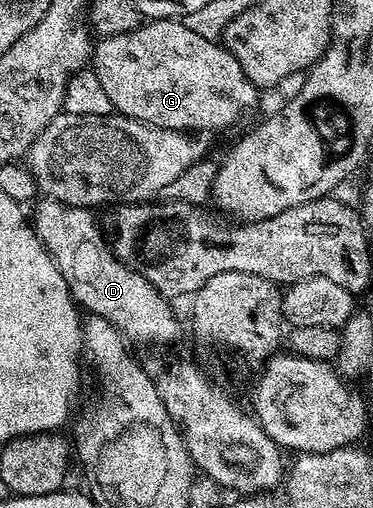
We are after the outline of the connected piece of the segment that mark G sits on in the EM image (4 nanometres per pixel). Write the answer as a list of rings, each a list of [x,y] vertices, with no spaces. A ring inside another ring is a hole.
[[[153,18],[130,32],[103,35],[93,45],[91,73],[98,76],[113,111],[158,128],[185,132],[228,130],[256,102],[258,87],[242,72],[242,64],[219,41],[212,41],[186,28],[183,20]]]

